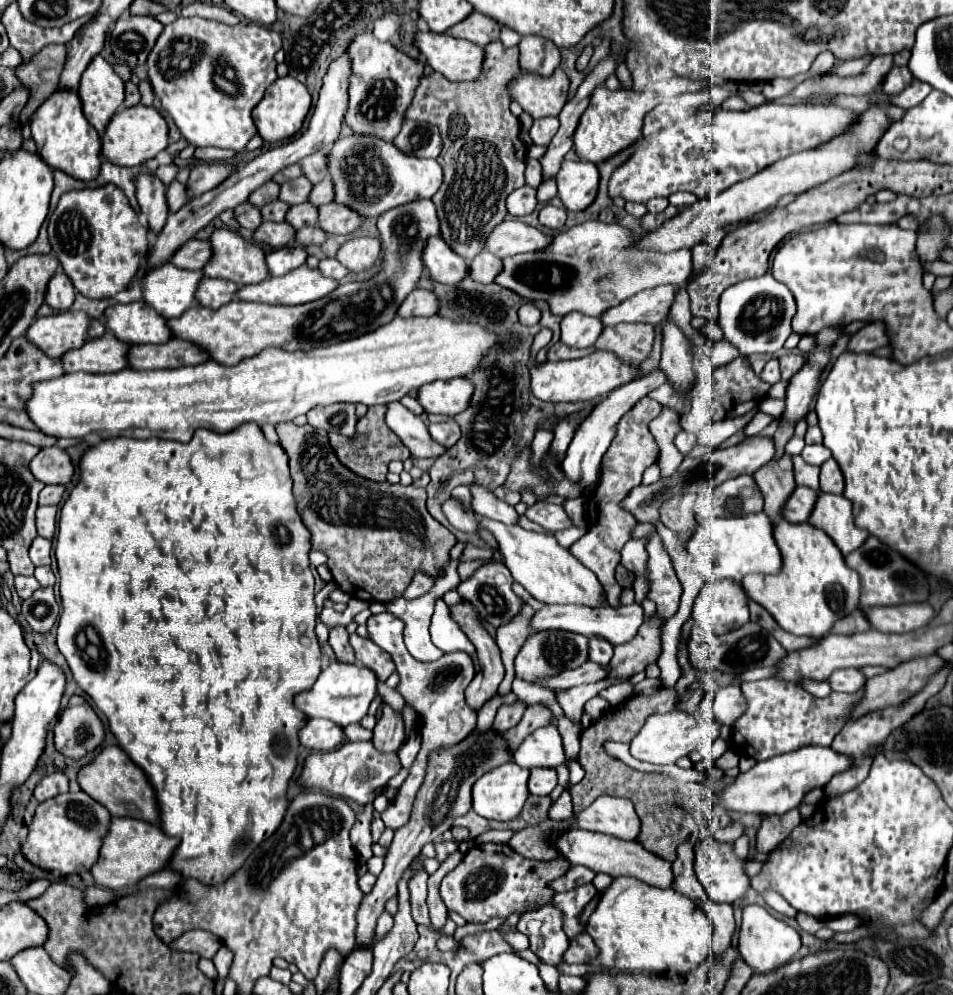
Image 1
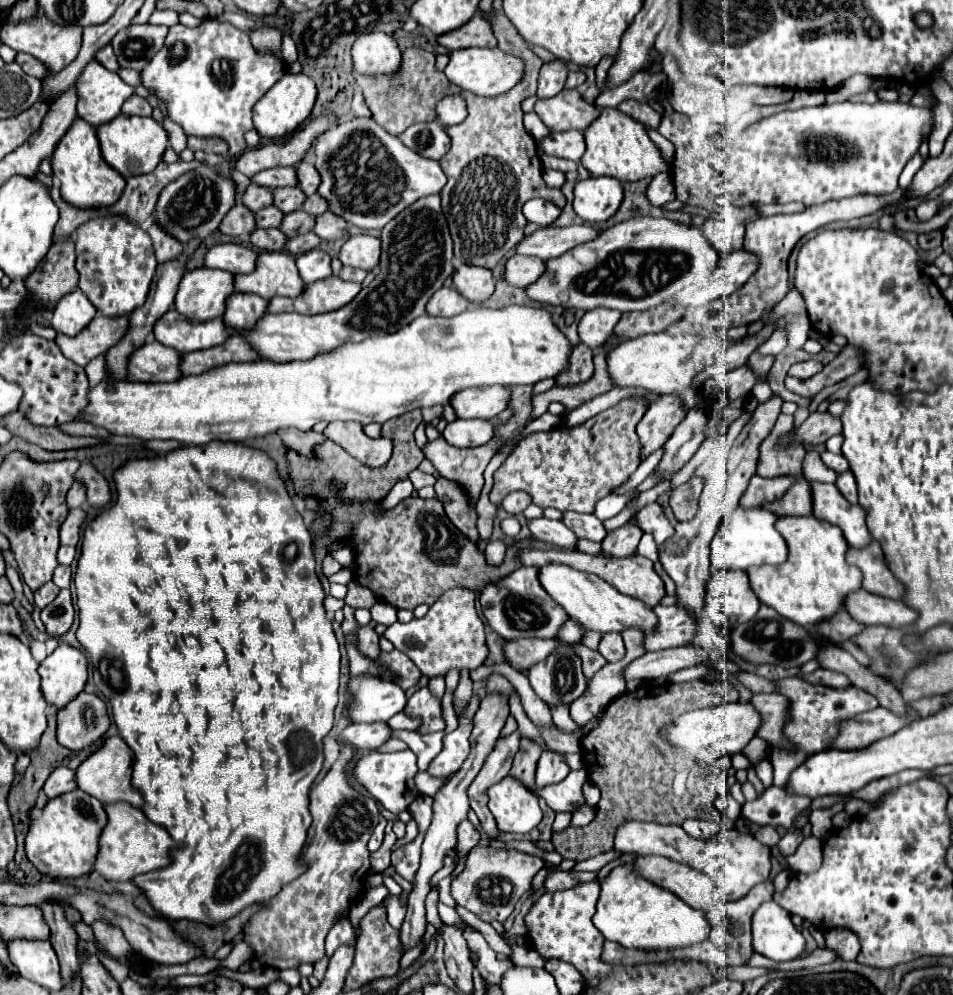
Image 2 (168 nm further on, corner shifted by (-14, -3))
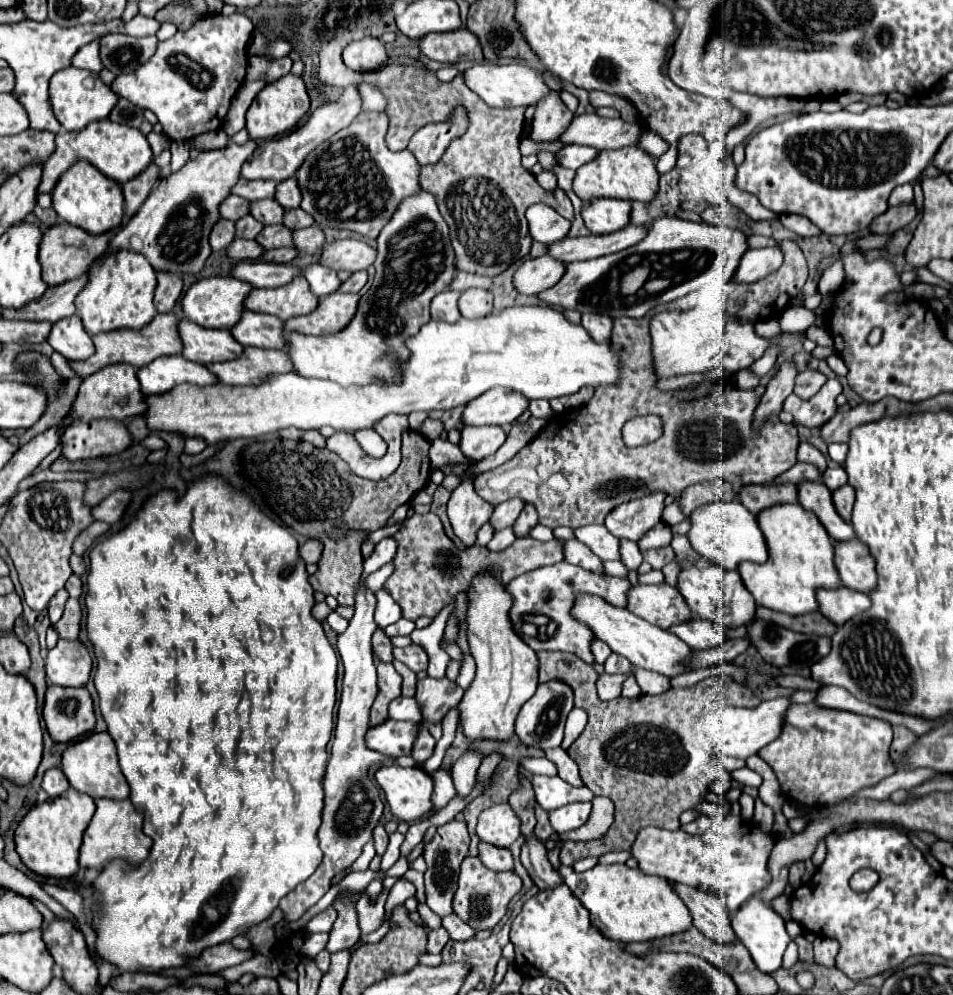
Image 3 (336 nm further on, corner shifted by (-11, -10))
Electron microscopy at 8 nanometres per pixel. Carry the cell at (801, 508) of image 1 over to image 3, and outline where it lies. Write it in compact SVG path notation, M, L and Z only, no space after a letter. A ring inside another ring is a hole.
M753 484L741 488L741 504L759 514L767 508L779 504L797 504L797 486L795 484Z

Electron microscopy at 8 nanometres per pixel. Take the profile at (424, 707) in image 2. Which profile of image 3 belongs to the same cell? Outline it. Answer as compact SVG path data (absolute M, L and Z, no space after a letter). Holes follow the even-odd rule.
M425 678L417 682L417 694L415 700L417 704L421 704L421 714L423 714L423 722L427 724L437 724L443 720L445 712L455 706L463 696L463 690L443 678L443 680L435 680L435 678Z

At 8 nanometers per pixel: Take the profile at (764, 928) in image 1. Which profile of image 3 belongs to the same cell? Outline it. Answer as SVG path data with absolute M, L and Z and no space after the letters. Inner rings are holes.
M747 900L737 912L735 916L731 918L731 924L733 924L733 930L737 934L737 938L741 940L741 944L751 952L753 956L753 962L757 964L757 968L765 974L771 974L775 970L781 968L781 962L783 962L783 954L787 950L787 944L791 942L791 936L787 934L785 930L785 920L765 902L761 900Z

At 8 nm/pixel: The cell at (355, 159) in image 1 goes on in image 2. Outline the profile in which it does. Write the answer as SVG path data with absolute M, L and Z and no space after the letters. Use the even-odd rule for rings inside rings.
M354 117L328 129L318 137L314 153L314 167L322 179L316 193L326 199L334 215L362 229L382 229L408 205L444 187L444 173L438 161L420 157L366 117Z

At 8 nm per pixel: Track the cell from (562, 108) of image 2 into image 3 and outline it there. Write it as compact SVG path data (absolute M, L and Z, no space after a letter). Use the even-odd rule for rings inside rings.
M575 114L565 136L563 144L587 144L597 150L613 150L629 144L637 144L639 124L623 122L621 118L603 118L593 114Z

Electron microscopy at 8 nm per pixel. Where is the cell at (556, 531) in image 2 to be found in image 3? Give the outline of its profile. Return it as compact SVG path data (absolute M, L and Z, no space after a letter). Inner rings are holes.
M575 538L561 540L561 546L563 546L565 562L577 564L591 572L603 572L603 562L597 560L597 556L593 556L593 552L589 552L589 548L585 548L585 544L581 544L579 540Z

